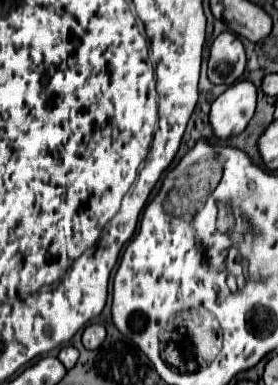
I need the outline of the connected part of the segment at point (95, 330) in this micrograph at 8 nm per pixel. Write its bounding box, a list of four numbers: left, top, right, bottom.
[83,324,107,350]

